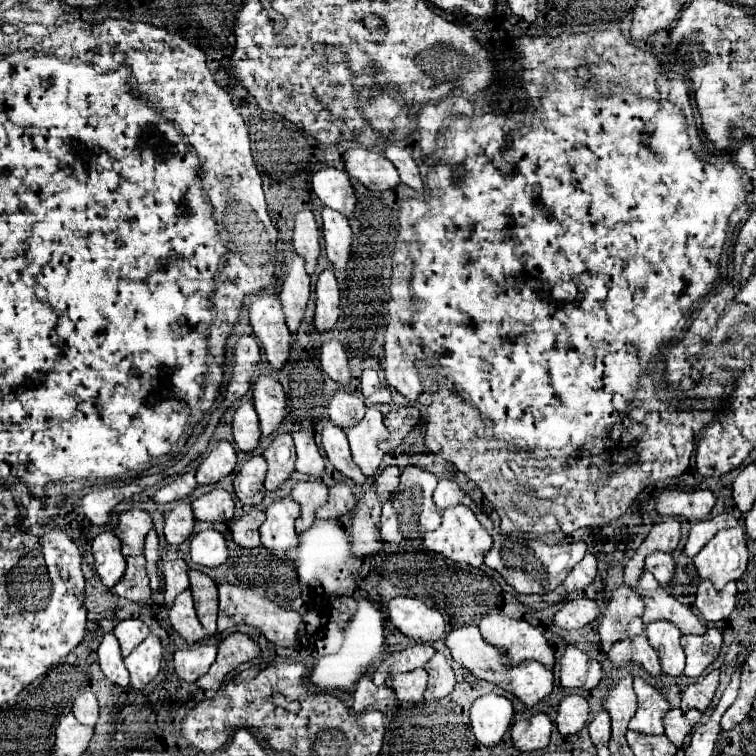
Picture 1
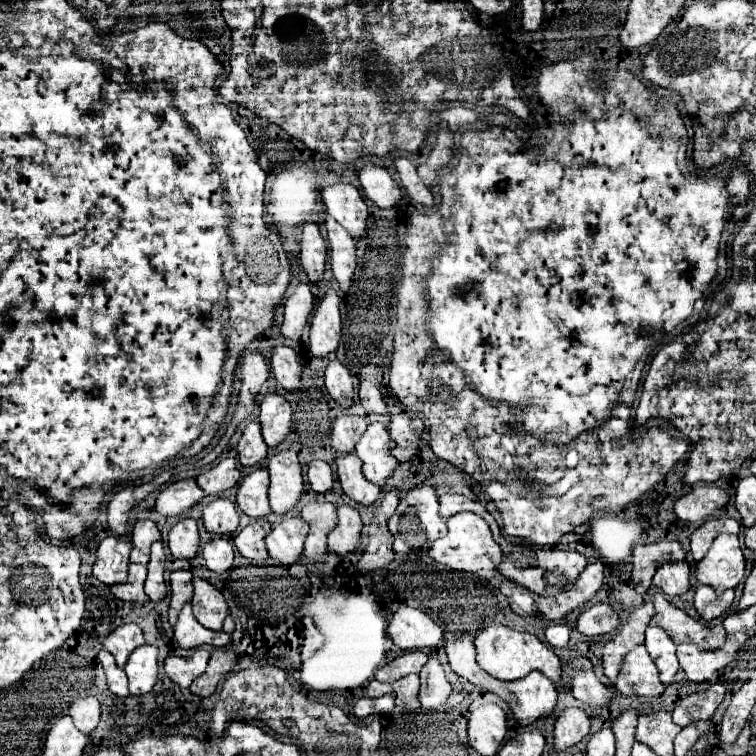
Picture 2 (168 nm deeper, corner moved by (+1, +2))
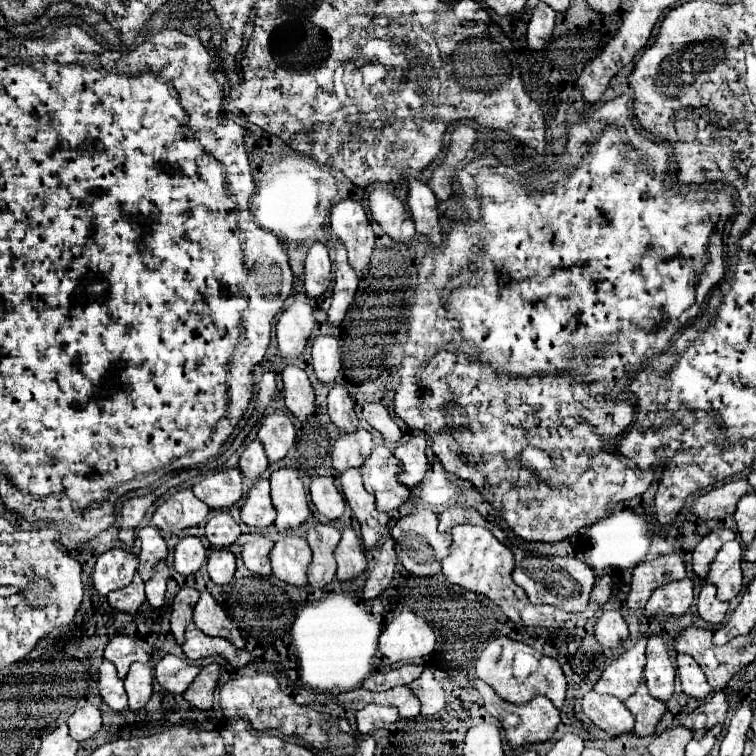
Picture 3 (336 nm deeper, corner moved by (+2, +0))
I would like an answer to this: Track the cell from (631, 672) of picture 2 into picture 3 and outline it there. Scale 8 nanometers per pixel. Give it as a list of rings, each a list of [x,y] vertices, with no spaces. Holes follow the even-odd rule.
[[[641,680],[641,684],[633,692],[633,696],[629,696],[625,700],[625,706],[635,716],[635,732],[639,736],[651,734],[655,724],[661,720],[661,716],[665,712],[665,702],[663,700],[655,700],[649,694],[645,680]]]

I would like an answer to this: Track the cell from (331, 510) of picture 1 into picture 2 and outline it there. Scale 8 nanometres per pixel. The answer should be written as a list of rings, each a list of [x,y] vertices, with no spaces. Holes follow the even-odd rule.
[[[338,506],[338,526],[328,534],[328,550],[338,556],[356,552],[360,546],[360,532],[362,520],[358,510],[352,506]]]

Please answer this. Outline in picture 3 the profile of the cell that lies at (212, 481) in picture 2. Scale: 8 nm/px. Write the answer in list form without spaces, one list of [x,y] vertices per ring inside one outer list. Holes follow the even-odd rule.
[[[237,468],[219,470],[219,472],[203,478],[199,484],[195,484],[193,494],[199,500],[203,500],[209,508],[233,506],[243,494],[241,474]]]

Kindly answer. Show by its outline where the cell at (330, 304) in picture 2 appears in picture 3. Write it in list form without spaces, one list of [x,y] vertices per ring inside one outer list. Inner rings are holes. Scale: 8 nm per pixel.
[[[321,334],[313,338],[313,370],[321,382],[333,382],[341,370],[341,356],[337,338],[333,334]]]

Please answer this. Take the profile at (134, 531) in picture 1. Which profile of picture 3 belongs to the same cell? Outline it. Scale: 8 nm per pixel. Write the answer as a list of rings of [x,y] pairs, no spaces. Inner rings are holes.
[[[145,526],[139,530],[141,552],[139,552],[139,574],[143,580],[151,578],[151,572],[159,560],[167,556],[167,544],[155,526]]]

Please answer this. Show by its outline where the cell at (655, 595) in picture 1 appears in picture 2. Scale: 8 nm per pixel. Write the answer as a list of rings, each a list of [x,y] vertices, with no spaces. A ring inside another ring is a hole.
[[[662,592],[654,594],[654,616],[650,620],[650,626],[664,628],[676,644],[690,642],[700,650],[716,650],[726,638],[722,624],[712,628],[708,624],[700,624],[698,620],[672,606]]]

